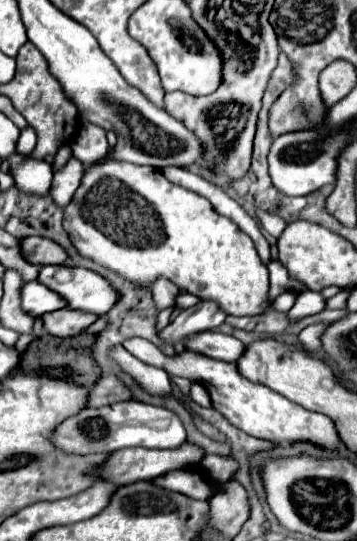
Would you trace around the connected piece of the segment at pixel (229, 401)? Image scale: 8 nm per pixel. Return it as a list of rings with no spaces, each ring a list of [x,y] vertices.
[[[138,336],[128,338],[124,342],[124,348],[150,366],[164,368],[172,376],[182,376],[182,378],[188,378],[192,382],[202,384],[206,388],[206,392],[210,394],[212,408],[218,410],[232,426],[240,428],[246,434],[270,440],[274,444],[290,444],[296,440],[310,440],[312,444],[318,444],[318,446],[330,448],[330,450],[340,446],[340,438],[338,438],[338,432],[334,428],[334,422],[326,414],[306,410],[300,404],[290,402],[288,398],[276,394],[274,390],[270,390],[262,384],[248,382],[246,378],[242,378],[238,374],[236,364],[220,362],[220,360],[202,356],[202,354],[192,352],[192,350],[184,350],[178,356],[166,356],[156,344],[152,344],[146,338],[138,338]]]

